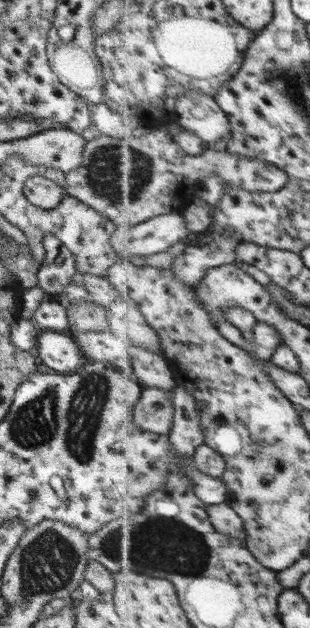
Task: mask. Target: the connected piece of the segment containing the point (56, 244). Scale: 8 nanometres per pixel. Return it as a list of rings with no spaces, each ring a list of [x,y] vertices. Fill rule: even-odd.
[[[46,235],[40,241],[42,261],[35,274],[36,285],[49,297],[56,296],[70,282],[76,272],[73,255],[54,235]]]

